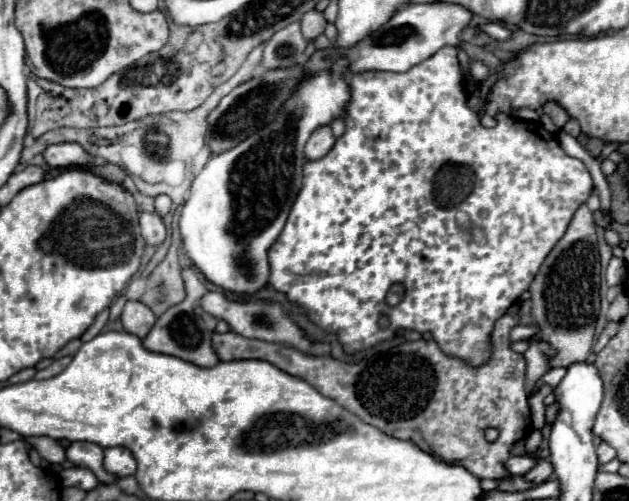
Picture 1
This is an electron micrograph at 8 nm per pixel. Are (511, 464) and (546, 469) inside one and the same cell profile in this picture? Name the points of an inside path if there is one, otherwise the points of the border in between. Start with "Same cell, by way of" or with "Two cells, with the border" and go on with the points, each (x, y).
Two cells, with the border (524, 476), (526, 473), (528, 473), (528, 471), (531, 471), (535, 467), (535, 464), (538, 464), (540, 460)

